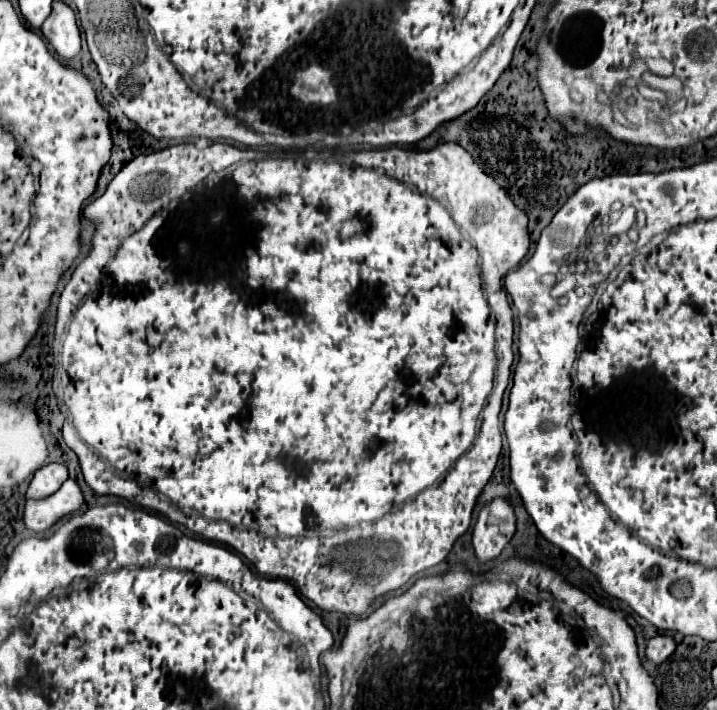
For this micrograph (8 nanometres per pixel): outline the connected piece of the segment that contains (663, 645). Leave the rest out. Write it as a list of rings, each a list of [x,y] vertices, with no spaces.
[[[666,634],[654,636],[654,638],[648,640],[646,656],[648,656],[648,660],[652,660],[654,664],[660,664],[660,662],[664,662],[664,660],[674,652],[674,648],[676,648],[676,642],[674,642],[672,636],[666,636]]]

